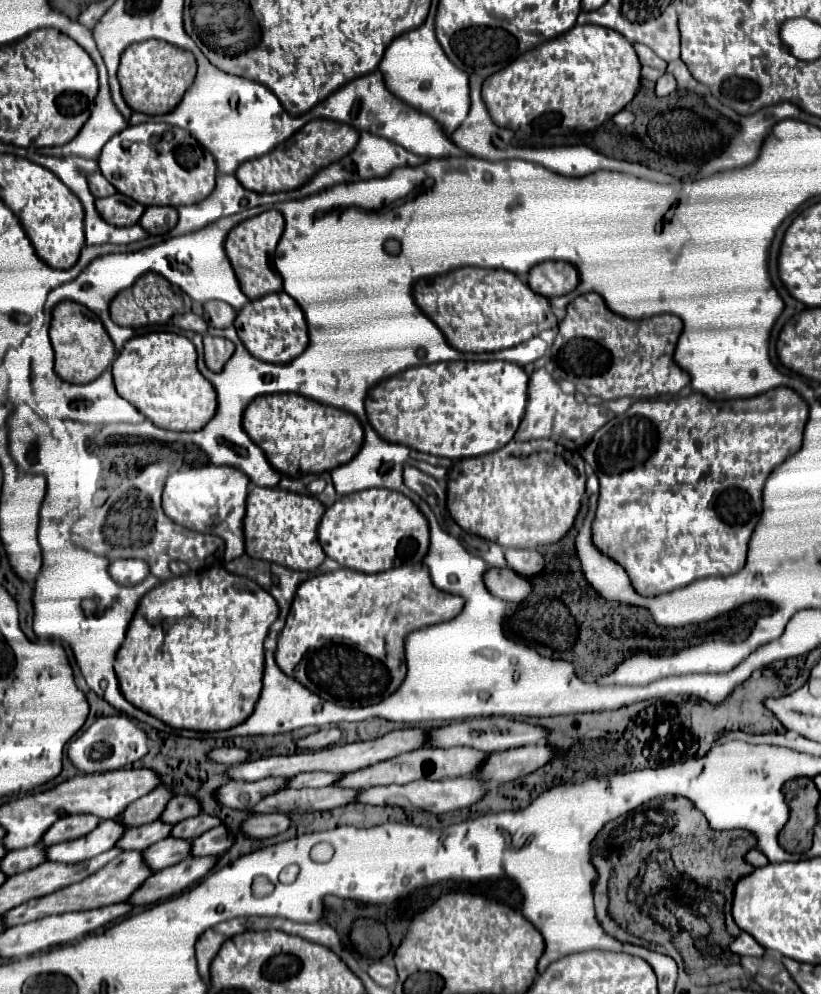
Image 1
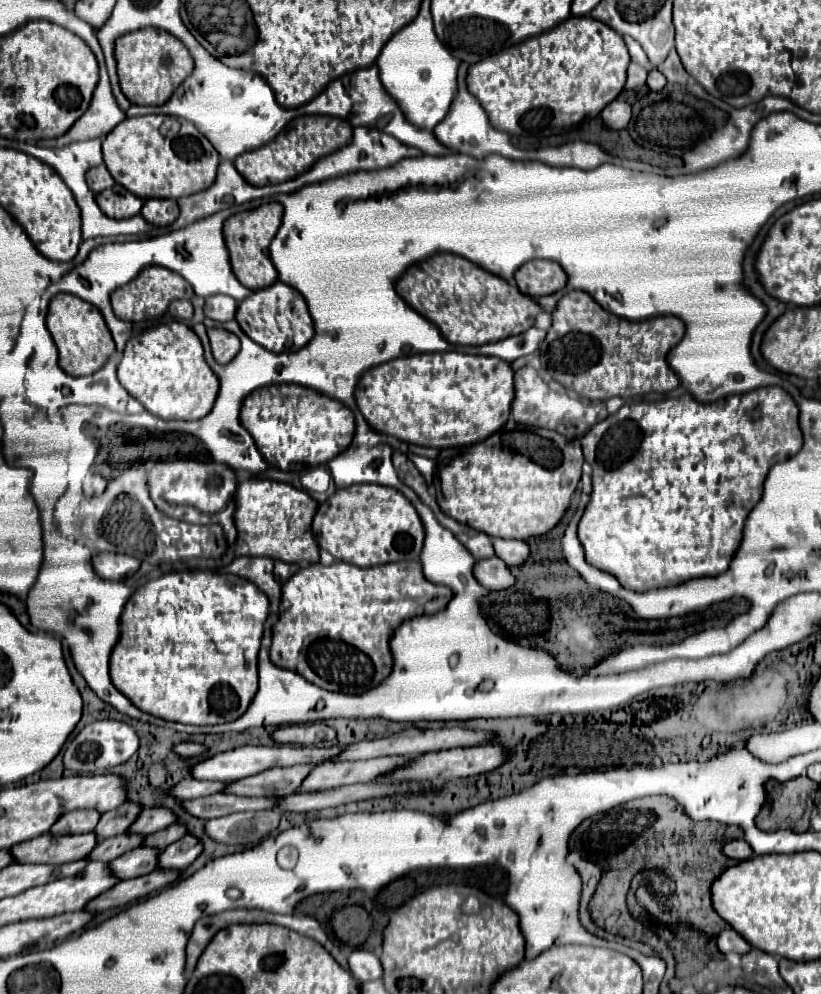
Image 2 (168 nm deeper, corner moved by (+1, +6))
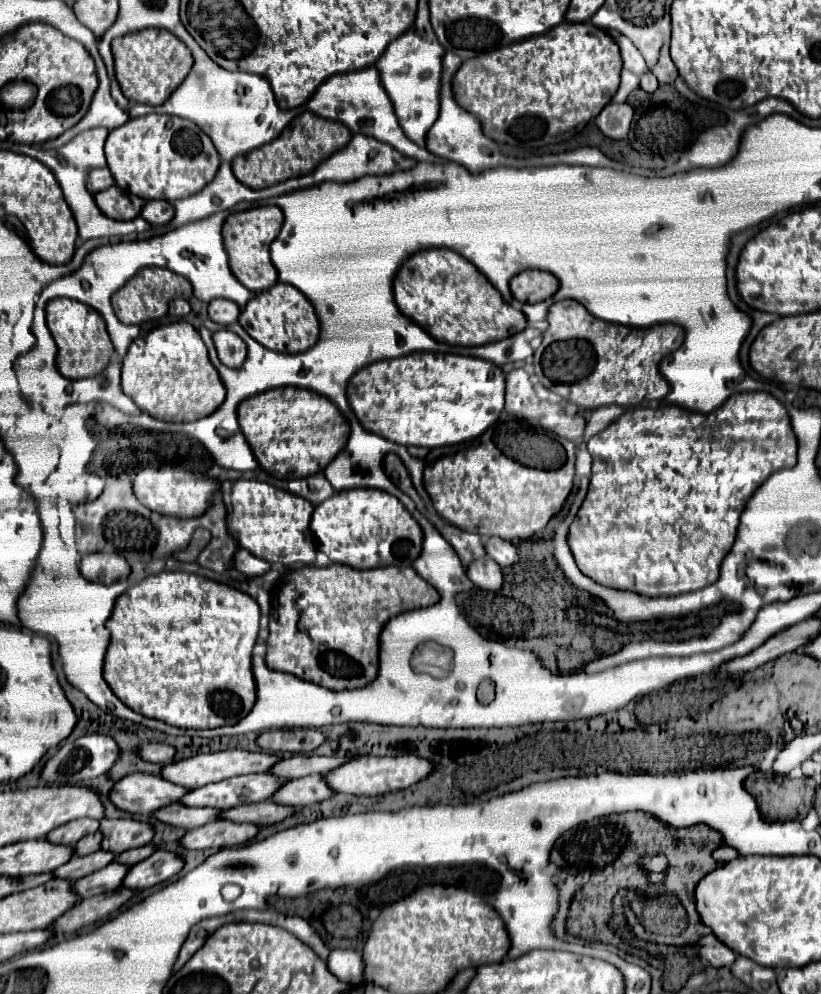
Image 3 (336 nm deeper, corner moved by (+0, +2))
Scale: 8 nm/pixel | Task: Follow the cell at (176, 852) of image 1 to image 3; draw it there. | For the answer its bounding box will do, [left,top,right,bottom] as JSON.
[74,863,130,899]

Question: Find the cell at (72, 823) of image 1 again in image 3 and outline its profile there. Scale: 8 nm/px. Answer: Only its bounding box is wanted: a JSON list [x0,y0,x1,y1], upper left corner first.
[46,817,100,845]

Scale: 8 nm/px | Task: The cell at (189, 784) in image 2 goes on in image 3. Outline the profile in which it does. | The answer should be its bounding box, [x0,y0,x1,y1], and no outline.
[110,773,190,815]

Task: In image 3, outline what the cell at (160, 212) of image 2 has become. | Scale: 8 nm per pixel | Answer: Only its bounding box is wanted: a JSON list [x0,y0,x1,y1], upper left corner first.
[140,201,174,225]

